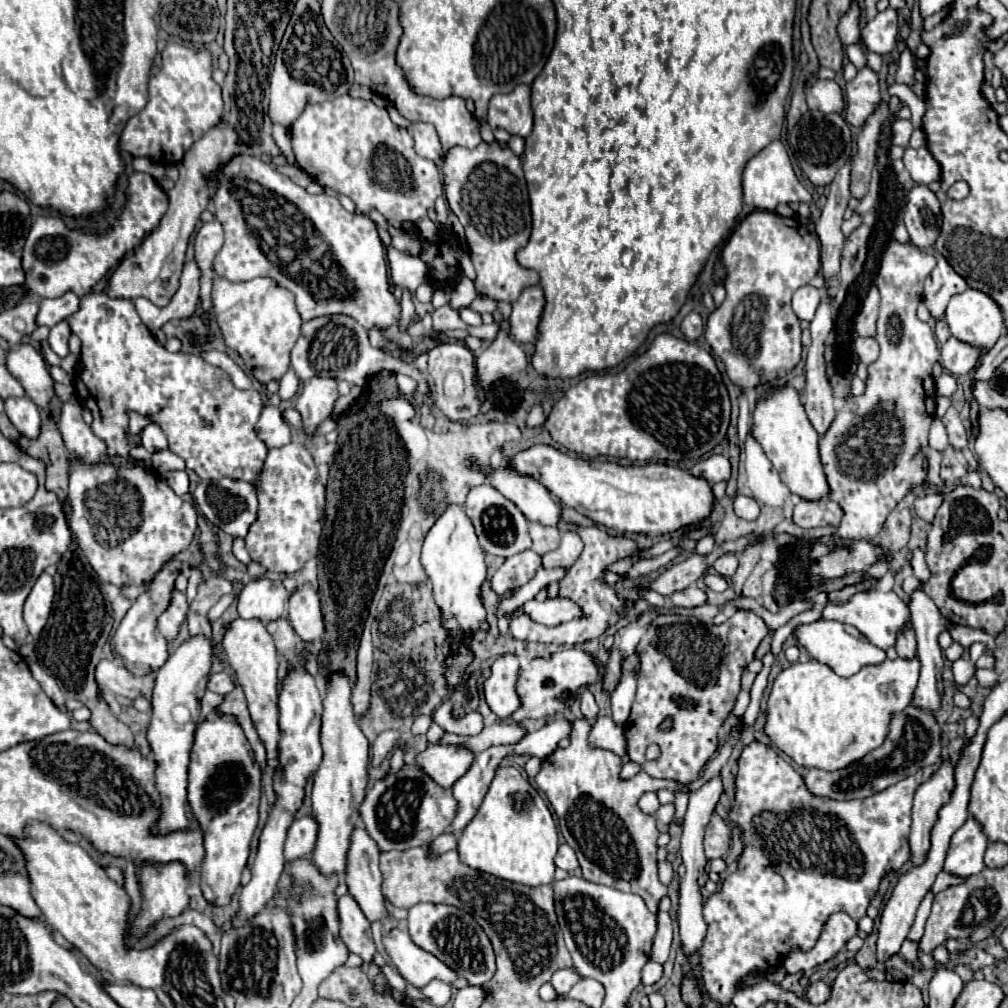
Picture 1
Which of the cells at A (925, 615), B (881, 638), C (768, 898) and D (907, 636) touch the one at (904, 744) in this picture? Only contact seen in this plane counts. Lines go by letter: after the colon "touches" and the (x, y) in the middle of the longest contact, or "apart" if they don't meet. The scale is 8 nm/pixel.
A: touches (921, 707)
B: apart
C: touches (867, 795)
D: apart

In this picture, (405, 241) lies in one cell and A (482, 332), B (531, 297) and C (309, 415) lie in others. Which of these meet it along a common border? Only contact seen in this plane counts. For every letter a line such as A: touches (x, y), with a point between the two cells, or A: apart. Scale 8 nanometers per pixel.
A: apart
B: apart
C: apart

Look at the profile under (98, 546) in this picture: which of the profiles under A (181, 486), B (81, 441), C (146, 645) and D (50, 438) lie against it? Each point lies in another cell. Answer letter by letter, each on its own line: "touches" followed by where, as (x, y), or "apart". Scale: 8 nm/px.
A: touches (174, 492)
B: touches (88, 461)
C: touches (164, 565)
D: touches (67, 489)

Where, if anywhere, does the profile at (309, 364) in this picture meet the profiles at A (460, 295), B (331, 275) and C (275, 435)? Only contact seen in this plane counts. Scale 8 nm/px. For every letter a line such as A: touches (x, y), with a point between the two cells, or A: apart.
A: apart
B: touches (343, 314)
C: apart

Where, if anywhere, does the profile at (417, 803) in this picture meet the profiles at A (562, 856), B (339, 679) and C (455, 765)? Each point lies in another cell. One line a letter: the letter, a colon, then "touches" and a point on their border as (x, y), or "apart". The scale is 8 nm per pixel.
A: apart
B: touches (359, 805)
C: touches (431, 778)

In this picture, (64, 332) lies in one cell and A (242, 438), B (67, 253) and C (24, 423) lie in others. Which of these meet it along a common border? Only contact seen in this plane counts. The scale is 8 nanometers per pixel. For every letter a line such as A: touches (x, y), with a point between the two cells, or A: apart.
A: touches (69, 325)
B: apart
C: apart

